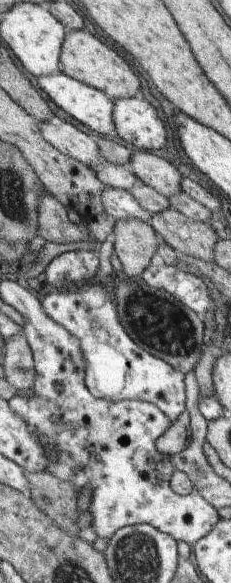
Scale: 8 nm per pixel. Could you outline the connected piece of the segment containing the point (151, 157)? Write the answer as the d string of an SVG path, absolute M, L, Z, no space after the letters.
M136 150L131 154L128 164L123 166L133 171L141 182L166 197L183 193L183 178L179 174L179 170L167 160L163 160L161 156L153 154L153 152Z

